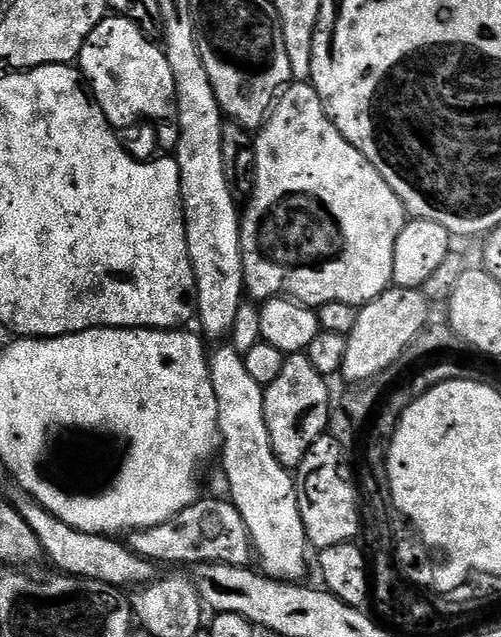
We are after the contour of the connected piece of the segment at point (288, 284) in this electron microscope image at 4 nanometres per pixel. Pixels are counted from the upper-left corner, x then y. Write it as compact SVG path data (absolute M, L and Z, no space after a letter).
M294 83L289 86L279 96L275 106L270 110L270 116L262 124L262 128L257 130L253 138L254 154L256 163L254 164L254 194L250 196L249 201L245 202L244 208L240 213L242 230L240 231L240 247L242 248L242 262L244 263L244 283L246 284L246 293L249 294L255 302L271 301L273 297L289 297L296 301L301 301L303 305L317 307L324 303L348 303L355 307L367 305L372 299L379 297L381 293L391 288L394 276L392 275L392 251L396 251L396 235L406 226L408 214L404 203L384 183L384 175L336 131L336 127L328 119L326 108L322 105L320 95L314 86L309 83Z

